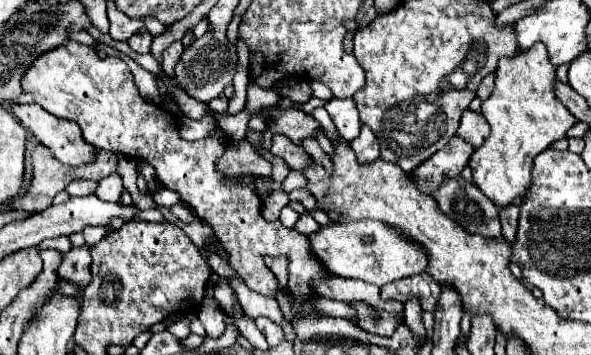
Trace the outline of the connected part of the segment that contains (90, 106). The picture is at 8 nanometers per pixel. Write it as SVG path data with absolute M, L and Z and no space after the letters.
M68 41L66 45L40 55L32 63L32 67L26 71L26 75L22 79L22 89L26 93L30 93L34 97L34 101L48 113L52 113L60 119L78 123L86 143L94 145L96 149L108 149L108 151L114 151L114 153L120 153L126 157L138 157L138 159L148 161L156 169L156 179L162 183L162 187L176 191L180 195L180 201L190 205L196 211L196 215L214 229L214 235L218 237L218 241L222 243L222 247L228 253L230 267L242 277L242 281L252 291L256 291L258 295L264 295L264 297L276 297L280 291L280 283L278 283L276 275L270 271L270 267L264 263L264 257L286 257L288 259L286 291L292 297L292 301L300 301L300 299L312 301L312 297L314 299L320 297L312 289L312 281L328 279L330 275L326 275L326 271L322 271L322 263L318 263L318 259L314 259L314 255L310 255L310 243L306 243L308 237L298 233L296 229L284 227L280 221L264 219L262 199L254 191L254 177L250 173L236 175L236 179L240 181L238 185L232 185L232 187L226 185L226 179L230 179L230 177L218 171L216 161L224 155L230 139L220 127L216 127L208 137L204 137L200 141L182 139L176 117L170 111L162 109L160 105L144 101L140 97L140 93L132 81L130 67L122 59L118 59L118 57L100 59L92 47L80 45L76 41L72 41L72 43Z

